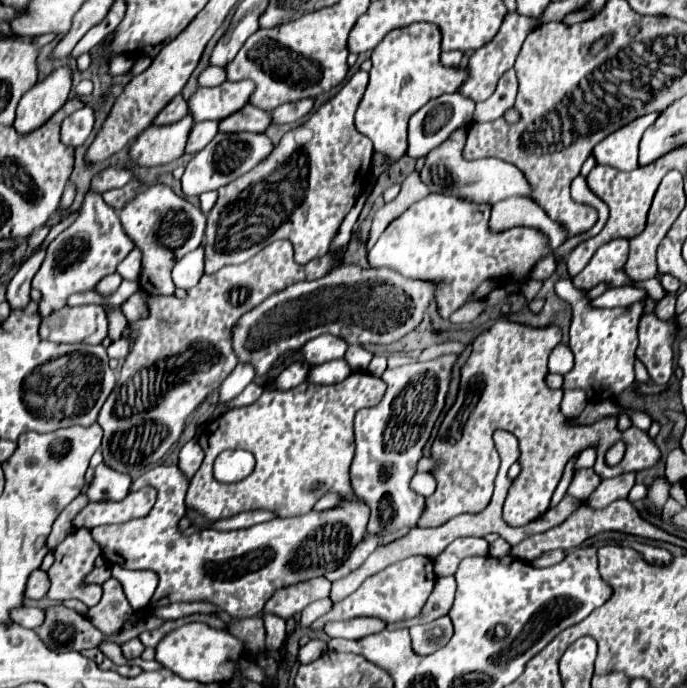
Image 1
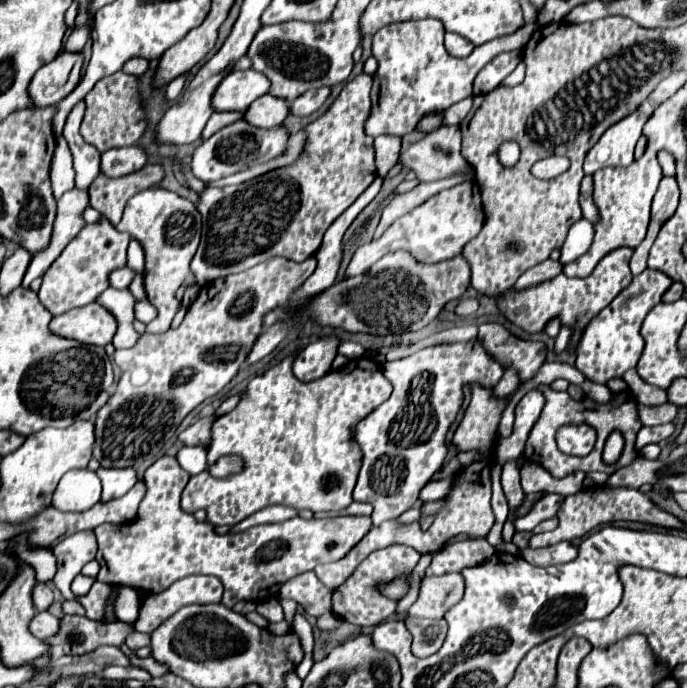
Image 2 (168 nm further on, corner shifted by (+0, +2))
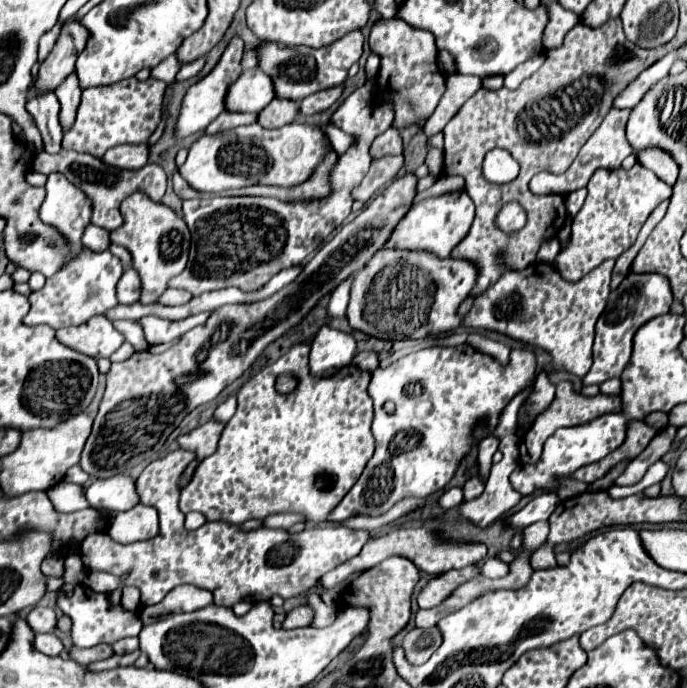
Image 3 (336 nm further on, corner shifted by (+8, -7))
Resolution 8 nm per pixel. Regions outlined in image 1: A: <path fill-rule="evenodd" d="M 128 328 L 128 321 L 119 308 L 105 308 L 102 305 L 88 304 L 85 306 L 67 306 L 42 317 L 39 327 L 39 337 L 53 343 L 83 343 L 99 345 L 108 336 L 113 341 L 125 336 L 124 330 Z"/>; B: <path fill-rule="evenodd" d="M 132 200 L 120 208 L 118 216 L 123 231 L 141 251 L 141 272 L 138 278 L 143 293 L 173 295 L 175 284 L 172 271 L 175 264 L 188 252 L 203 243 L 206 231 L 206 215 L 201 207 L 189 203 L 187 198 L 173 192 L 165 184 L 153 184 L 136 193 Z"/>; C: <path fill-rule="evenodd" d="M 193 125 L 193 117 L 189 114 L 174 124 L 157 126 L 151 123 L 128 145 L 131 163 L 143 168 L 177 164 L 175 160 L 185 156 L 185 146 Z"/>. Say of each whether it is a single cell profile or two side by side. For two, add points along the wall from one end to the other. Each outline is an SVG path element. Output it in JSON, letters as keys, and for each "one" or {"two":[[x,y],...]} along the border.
{"A":{"two":[[106,308],[107,322],[108,335]]},"B":"one","C":"one"}

